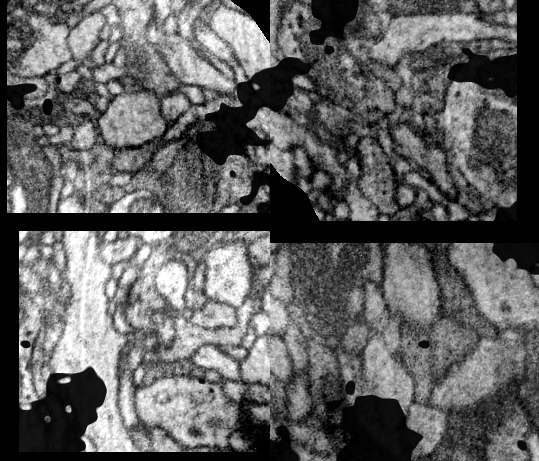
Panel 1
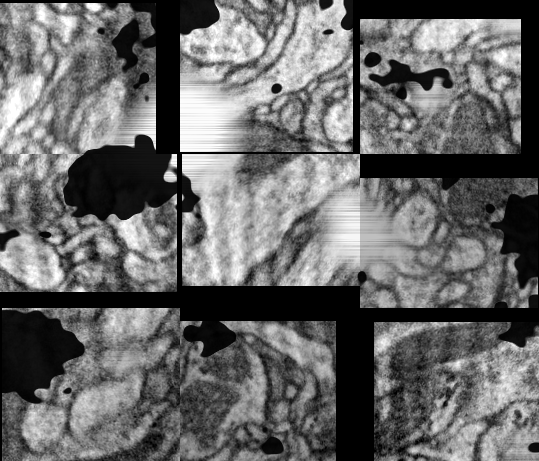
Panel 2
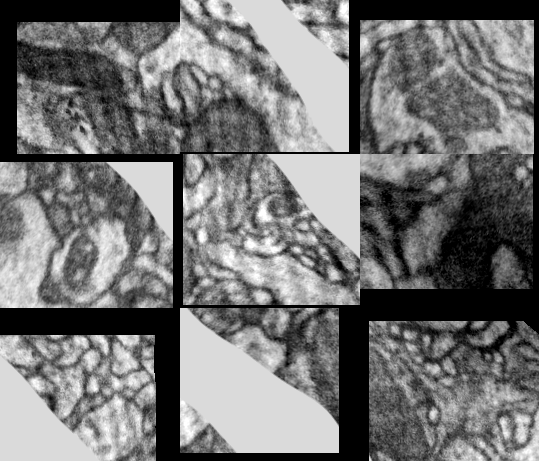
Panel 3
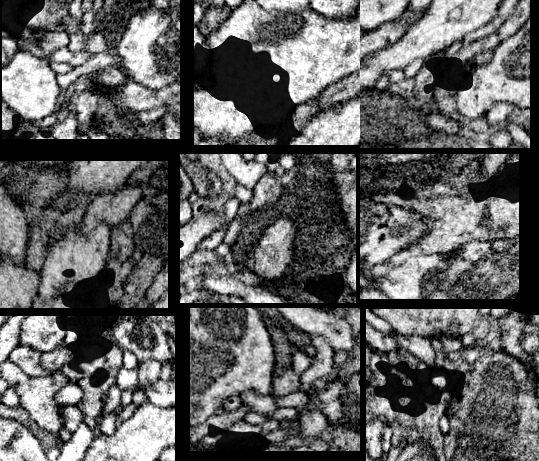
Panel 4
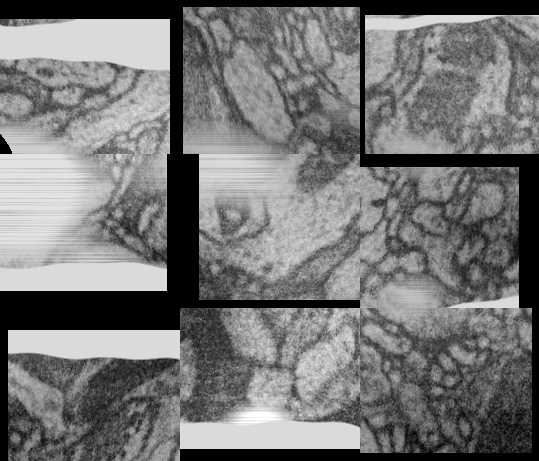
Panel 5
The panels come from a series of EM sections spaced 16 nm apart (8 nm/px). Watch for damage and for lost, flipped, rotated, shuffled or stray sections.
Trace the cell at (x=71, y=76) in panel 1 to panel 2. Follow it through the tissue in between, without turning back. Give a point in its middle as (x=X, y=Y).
(x=107, y=250)

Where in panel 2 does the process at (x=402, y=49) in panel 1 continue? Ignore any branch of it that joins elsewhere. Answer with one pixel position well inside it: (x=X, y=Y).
(x=305, y=353)

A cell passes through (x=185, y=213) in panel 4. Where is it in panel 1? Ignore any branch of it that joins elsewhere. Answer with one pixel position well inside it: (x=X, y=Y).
(x=113, y=252)

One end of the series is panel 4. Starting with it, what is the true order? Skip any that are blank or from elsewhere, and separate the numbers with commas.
4, 3, 2, 5, 1

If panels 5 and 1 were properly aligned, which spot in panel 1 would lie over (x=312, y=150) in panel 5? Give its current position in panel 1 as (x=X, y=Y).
(x=81, y=133)

